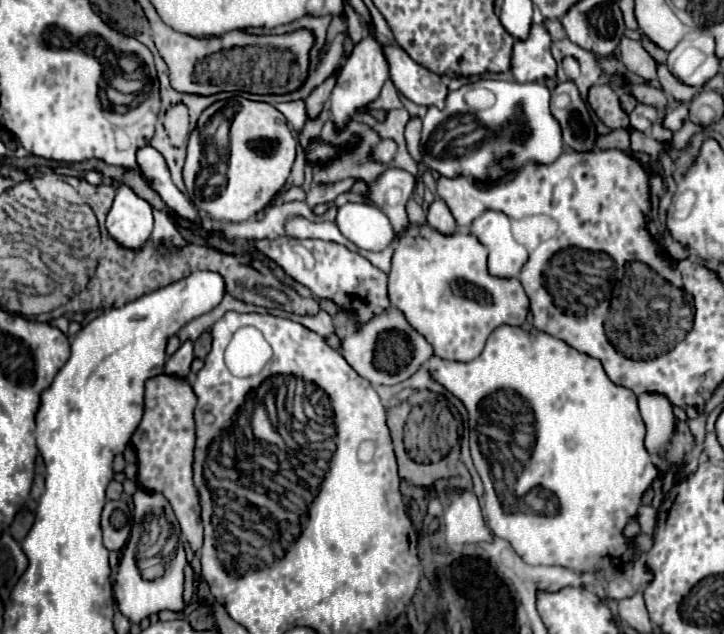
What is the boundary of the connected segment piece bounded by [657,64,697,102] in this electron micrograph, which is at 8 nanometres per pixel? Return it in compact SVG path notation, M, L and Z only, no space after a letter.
M657 64L657 78L659 78L659 82L661 82L663 92L665 92L667 96L679 100L679 102L689 102L689 100L693 100L695 94L697 94L697 88L685 86L685 84L677 82L677 80L673 78L673 74L669 74L669 70L667 70L665 64Z

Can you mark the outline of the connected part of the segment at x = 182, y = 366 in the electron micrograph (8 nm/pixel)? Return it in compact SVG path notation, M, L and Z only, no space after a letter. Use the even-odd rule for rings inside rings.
M185 340L181 348L167 358L165 362L165 374L189 374L189 366L193 362L193 344L191 340Z

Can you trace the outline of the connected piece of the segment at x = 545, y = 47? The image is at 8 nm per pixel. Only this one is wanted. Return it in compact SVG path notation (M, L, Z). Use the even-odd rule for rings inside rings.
M533 24L529 38L513 44L511 74L517 82L537 82L555 78L555 68L549 32L541 24Z

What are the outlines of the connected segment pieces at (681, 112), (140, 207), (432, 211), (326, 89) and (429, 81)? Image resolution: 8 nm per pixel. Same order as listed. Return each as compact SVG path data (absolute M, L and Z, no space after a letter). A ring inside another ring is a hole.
M679 104L677 108L673 108L673 110L667 112L667 116L665 116L665 128L669 128L671 132L675 132L675 130L681 128L683 120L687 120L687 106Z
M121 184L105 226L121 248L141 250L153 230L153 208L129 186Z
M435 200L431 206L429 206L429 212L427 212L427 222L431 228L435 228L437 232L441 234L455 234L457 232L457 222L451 214L451 210L445 206L445 202L441 200Z
M334 72L328 79L326 79L320 86L305 100L305 112L307 112L307 118L311 118L311 120L315 120L321 112L323 112L323 108L325 108L325 102L327 102L327 98L329 98L329 94L331 94L331 90L333 90L333 86L335 86L337 78L339 76L339 72Z
M381 42L381 48L389 64L389 78L405 98L421 106L441 106L445 102L447 86L441 76L411 60L399 46Z

